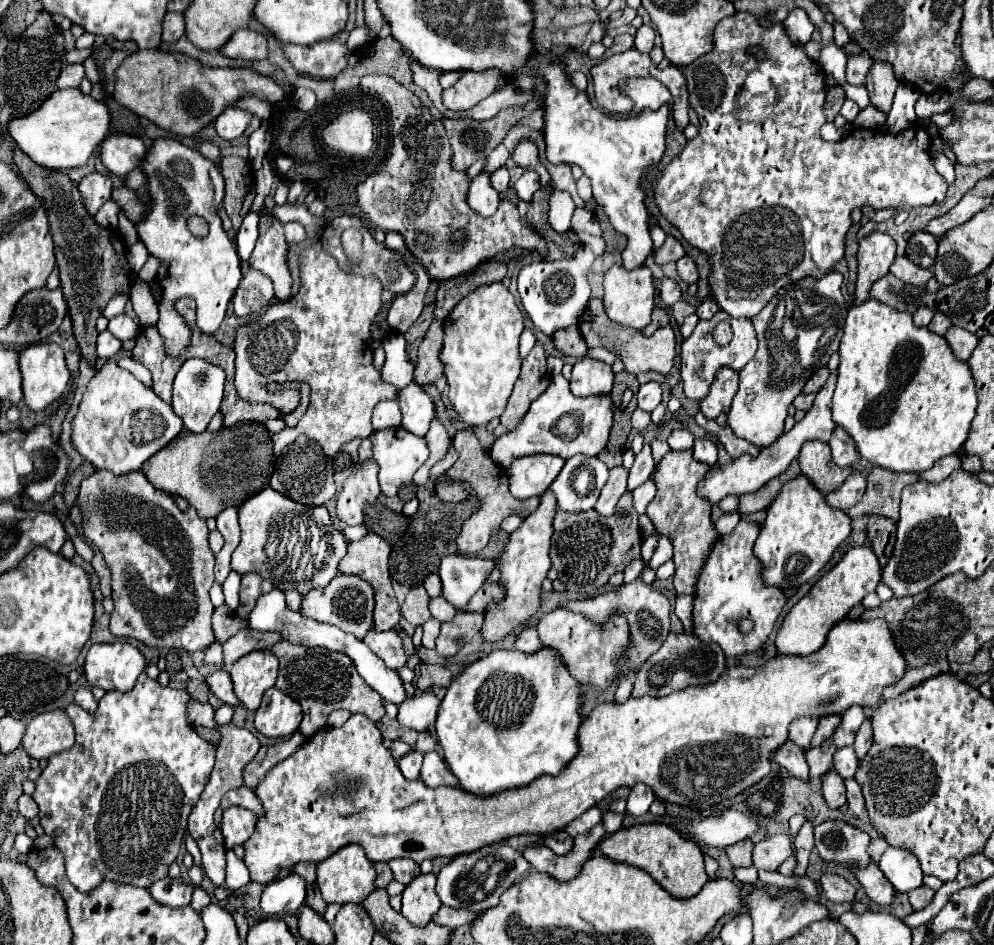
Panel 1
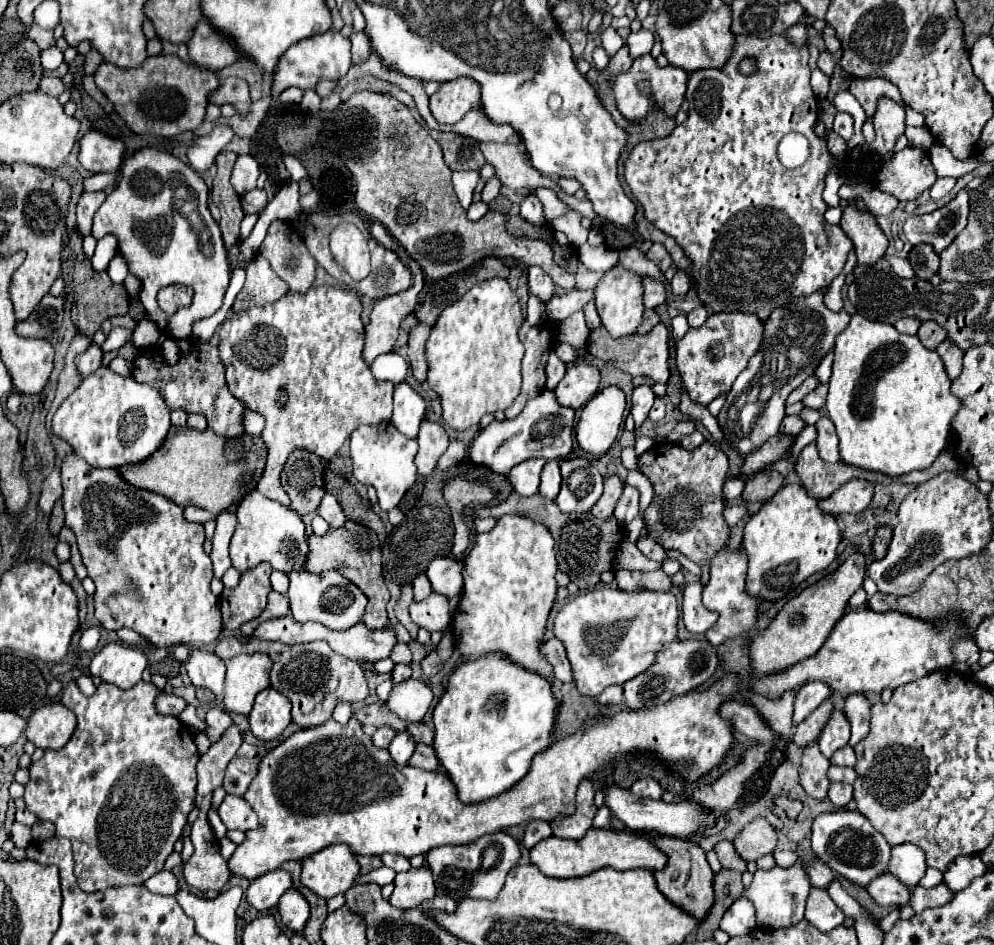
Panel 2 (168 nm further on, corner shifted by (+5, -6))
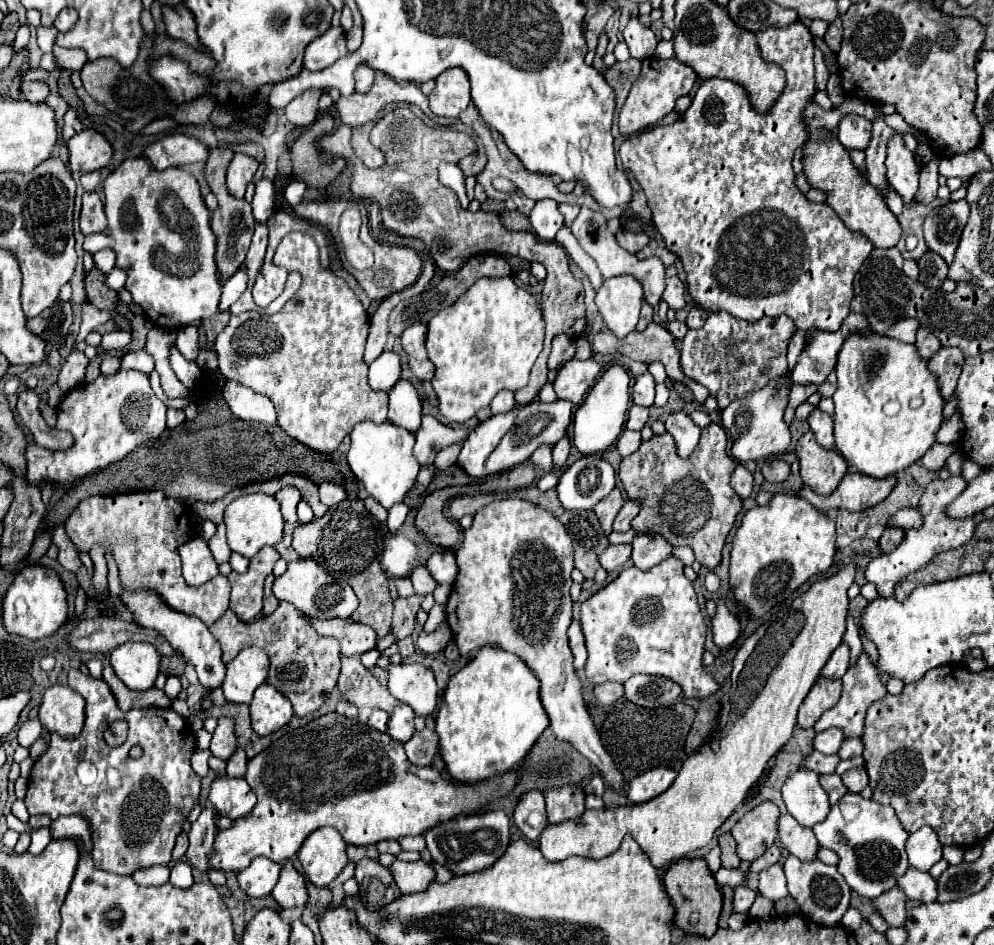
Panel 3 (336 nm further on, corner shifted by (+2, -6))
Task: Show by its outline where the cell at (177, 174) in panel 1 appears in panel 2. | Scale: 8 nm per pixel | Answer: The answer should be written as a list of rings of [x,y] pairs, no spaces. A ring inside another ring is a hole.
[[[144,148],[132,154],[130,158],[124,158],[114,192],[106,196],[104,204],[94,214],[92,236],[96,240],[104,238],[106,234],[112,234],[118,238],[118,252],[128,262],[130,274],[134,274],[142,282],[140,300],[146,308],[148,318],[156,322],[162,334],[168,334],[170,338],[176,338],[176,340],[188,340],[192,324],[200,318],[212,316],[222,306],[222,298],[230,282],[228,252],[224,248],[218,224],[214,222],[206,202],[208,202],[208,188],[198,172],[194,172],[190,166],[186,166],[184,162],[180,162],[166,150]],[[170,284],[190,284],[194,288],[192,304],[176,310],[174,314],[166,314],[156,302],[158,290]]]

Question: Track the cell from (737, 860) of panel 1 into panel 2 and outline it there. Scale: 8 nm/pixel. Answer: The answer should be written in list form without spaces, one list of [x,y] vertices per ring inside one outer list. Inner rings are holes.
[[[722,840],[714,846],[722,868],[730,868],[730,870],[738,870],[738,872],[746,872],[746,862],[736,854],[736,848],[730,840]]]

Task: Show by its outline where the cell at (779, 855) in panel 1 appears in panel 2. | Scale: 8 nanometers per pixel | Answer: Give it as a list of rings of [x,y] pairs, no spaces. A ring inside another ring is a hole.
[[[754,818],[748,826],[744,826],[734,838],[736,852],[740,858],[758,860],[764,854],[774,852],[776,848],[776,830],[766,818]]]

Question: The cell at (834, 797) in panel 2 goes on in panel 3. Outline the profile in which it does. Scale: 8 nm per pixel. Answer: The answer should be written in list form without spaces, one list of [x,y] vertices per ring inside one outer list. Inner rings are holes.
[[[855,768],[855,770],[845,772],[841,776],[841,780],[843,780],[847,792],[857,794],[857,792],[861,792],[867,786],[867,772],[865,772],[865,768]]]

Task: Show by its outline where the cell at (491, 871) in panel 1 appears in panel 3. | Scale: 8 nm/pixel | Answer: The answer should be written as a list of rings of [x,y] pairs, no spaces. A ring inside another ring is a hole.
[[[489,810],[487,814],[475,814],[475,818],[459,818],[459,822],[449,822],[447,826],[437,826],[429,830],[427,850],[431,852],[433,862],[445,866],[451,876],[467,876],[491,868],[511,844],[509,818],[501,810]]]

